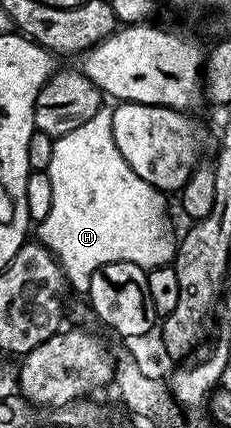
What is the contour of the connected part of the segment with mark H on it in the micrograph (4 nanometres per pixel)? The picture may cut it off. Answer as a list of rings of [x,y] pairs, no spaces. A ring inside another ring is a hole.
[[[101,105],[90,121],[78,125],[78,129],[70,129],[70,133],[55,140],[54,157],[50,157],[47,174],[53,189],[53,200],[45,219],[38,223],[38,239],[59,261],[73,292],[87,293],[90,277],[102,265],[110,265],[110,261],[130,261],[139,267],[151,269],[167,267],[175,260],[178,239],[172,236],[172,227],[168,224],[165,192],[142,181],[142,177],[138,177],[138,173],[126,165],[126,157],[118,153],[118,145],[114,145],[111,106]]]

